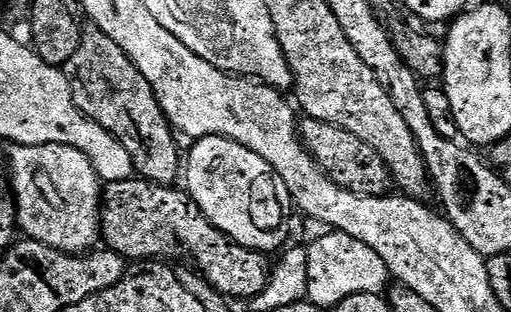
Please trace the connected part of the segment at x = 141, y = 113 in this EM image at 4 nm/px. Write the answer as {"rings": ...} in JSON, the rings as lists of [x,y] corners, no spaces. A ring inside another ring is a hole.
{"rings":[[[94,27],[84,28],[81,43],[77,47],[77,51],[73,51],[73,59],[67,61],[65,72],[69,87],[73,91],[73,103],[77,103],[77,107],[88,121],[105,127],[105,131],[109,131],[123,144],[125,151],[129,151],[129,155],[133,159],[136,174],[142,180],[168,187],[174,186],[178,182],[175,181],[178,177],[180,180],[181,153],[179,157],[175,130],[167,122],[167,116],[163,114],[157,95],[153,91],[153,87],[149,87],[145,75],[141,75],[141,71],[137,71],[137,67],[131,62],[129,55],[125,55],[125,51],[121,51],[121,47],[117,47],[117,43],[113,43],[113,39],[109,39],[109,35],[105,35],[105,31]]]}

